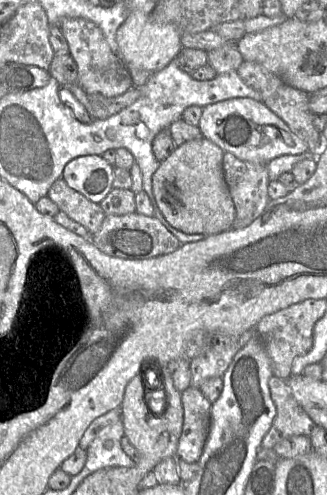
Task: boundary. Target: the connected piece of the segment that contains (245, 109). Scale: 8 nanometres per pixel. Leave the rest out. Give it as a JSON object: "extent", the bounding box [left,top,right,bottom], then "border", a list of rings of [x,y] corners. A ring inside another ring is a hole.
{"extent":[198,98,308,163],"border":[[[231,98],[202,108],[198,127],[203,136],[243,161],[269,163],[278,156],[308,151],[308,143],[298,137],[263,101]]]}

